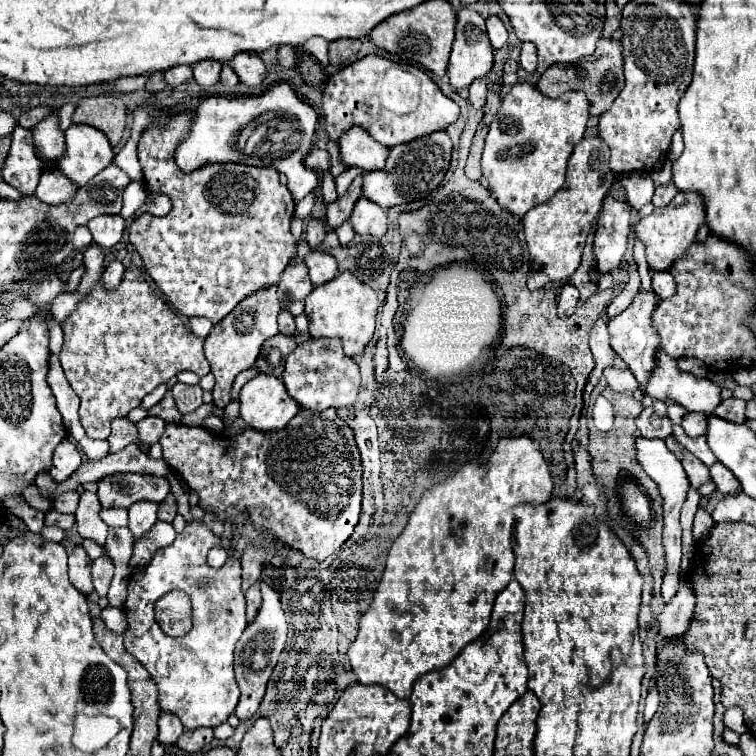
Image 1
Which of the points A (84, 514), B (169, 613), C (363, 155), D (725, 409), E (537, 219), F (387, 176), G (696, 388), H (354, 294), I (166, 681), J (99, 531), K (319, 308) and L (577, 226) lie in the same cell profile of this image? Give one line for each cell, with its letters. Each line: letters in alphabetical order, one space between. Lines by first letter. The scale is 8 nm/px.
A J
B
C
D
E L
F
G
H K
I

